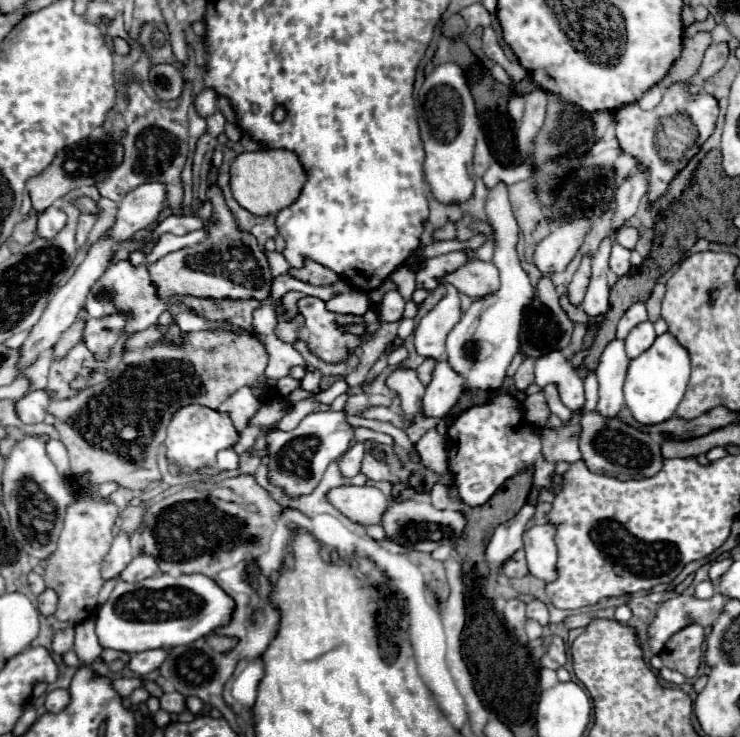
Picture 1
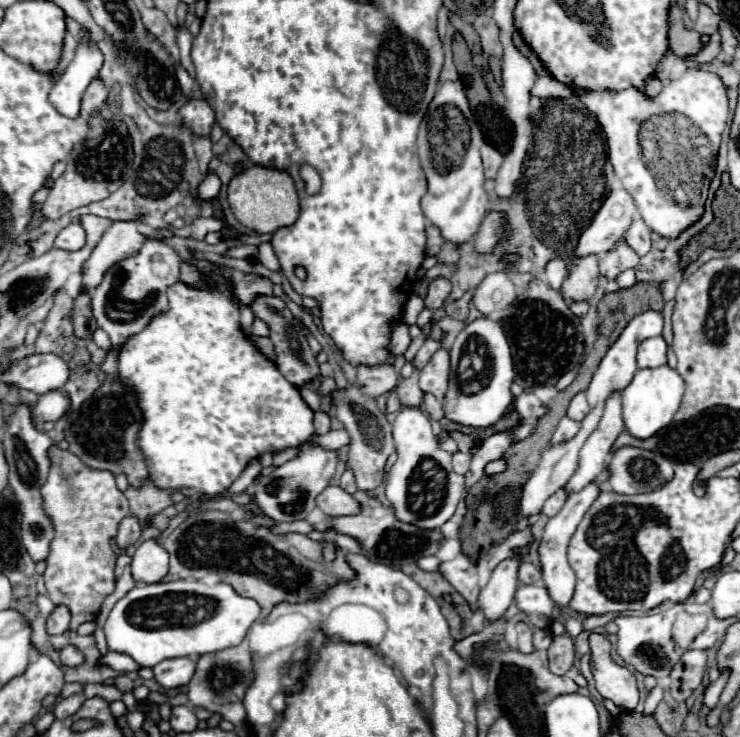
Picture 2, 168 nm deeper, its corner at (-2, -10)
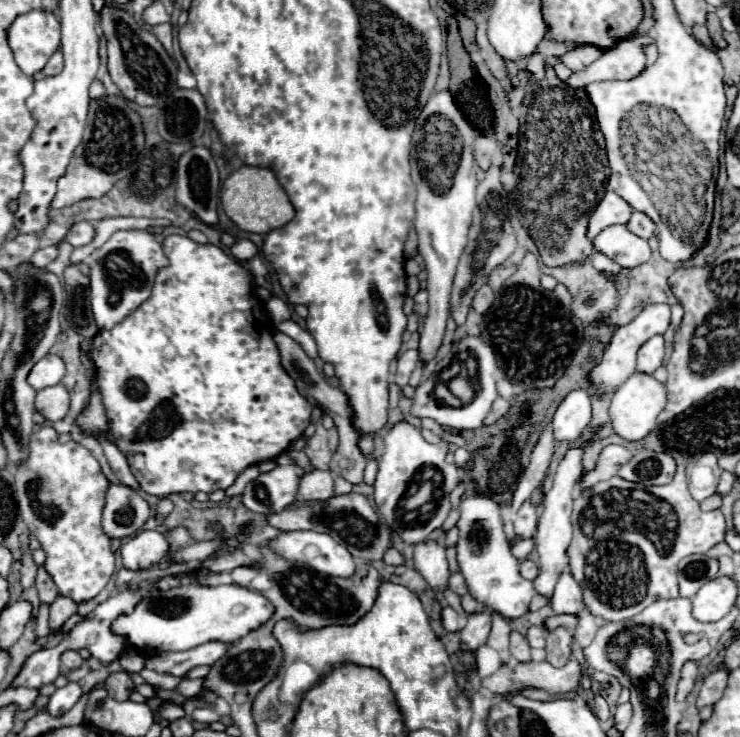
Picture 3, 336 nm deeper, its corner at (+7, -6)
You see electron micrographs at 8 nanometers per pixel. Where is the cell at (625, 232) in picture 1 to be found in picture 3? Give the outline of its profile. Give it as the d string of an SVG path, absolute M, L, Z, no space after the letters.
M633 212L627 228L631 232L635 232L637 236L641 236L641 238L651 238L655 234L655 230L657 230L655 222L647 214L643 214L643 212Z

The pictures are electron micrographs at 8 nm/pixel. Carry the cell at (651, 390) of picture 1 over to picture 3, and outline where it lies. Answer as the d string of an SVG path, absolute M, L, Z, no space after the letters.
M633 374L613 394L613 400L611 400L611 406L609 406L611 428L623 440L639 442L655 428L657 416L663 408L665 408L665 386L649 374Z

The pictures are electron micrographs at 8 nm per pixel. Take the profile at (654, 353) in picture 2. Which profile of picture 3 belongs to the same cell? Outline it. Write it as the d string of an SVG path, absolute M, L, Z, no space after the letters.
M653 336L637 352L637 372L653 374L663 364L663 356L665 356L663 336Z

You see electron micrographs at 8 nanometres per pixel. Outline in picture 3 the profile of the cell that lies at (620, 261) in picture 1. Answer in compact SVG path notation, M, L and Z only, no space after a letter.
M609 226L595 240L595 248L623 268L641 266L651 258L651 248L645 238L637 238L627 226Z

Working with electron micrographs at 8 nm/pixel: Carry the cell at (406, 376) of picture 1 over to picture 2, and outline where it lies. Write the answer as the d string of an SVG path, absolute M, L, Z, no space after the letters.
M408 406L398 412L394 426L394 442L398 460L388 472L386 498L394 506L396 516L402 522L416 524L418 528L438 528L442 526L456 510L458 502L466 492L466 480L462 474L452 470L450 454L442 452L432 434L430 418L422 416L420 408Z

